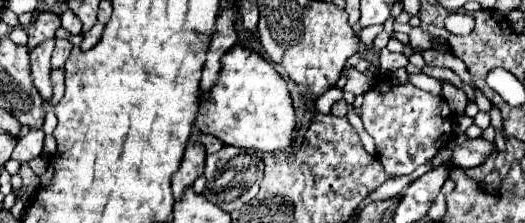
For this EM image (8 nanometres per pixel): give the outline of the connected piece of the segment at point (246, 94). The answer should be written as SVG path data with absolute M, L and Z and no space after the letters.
M240 44L232 46L222 60L222 76L200 104L198 130L220 138L224 144L256 152L288 150L296 132L296 112L286 80L260 54Z

